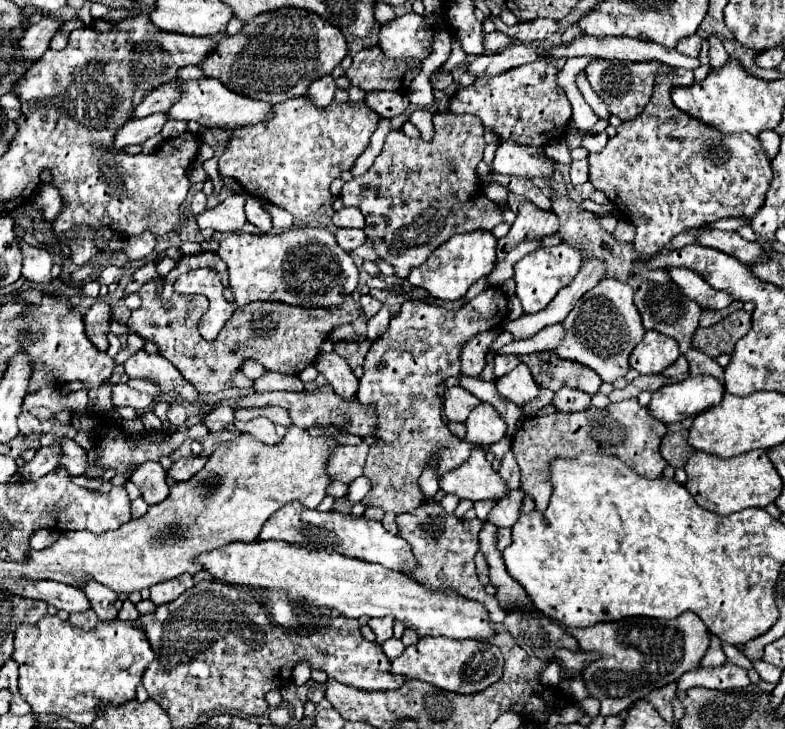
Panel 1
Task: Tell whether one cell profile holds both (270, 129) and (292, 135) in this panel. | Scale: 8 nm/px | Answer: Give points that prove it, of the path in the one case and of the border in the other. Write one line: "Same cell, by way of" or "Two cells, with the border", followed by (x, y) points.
Same cell, by way of (281, 130)

